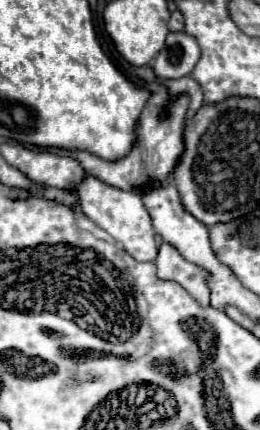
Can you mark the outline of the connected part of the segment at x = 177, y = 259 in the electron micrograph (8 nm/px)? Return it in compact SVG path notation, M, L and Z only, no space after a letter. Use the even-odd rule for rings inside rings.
M163 242L159 248L159 256L155 260L157 276L163 280L179 282L201 306L209 306L209 286L207 286L207 272L193 262L187 262L175 246Z

